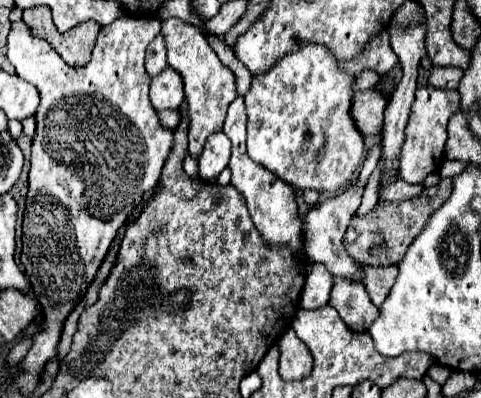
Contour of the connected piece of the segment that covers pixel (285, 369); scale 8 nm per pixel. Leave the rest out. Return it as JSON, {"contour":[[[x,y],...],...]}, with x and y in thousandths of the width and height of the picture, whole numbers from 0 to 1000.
{"contour":[[[609,824],[593,829],[584,849],[576,854],[576,869],[584,874],[580,899],[580,940],[588,955],[630,955],[647,940],[651,925],[651,894],[642,874],[617,849]]]}

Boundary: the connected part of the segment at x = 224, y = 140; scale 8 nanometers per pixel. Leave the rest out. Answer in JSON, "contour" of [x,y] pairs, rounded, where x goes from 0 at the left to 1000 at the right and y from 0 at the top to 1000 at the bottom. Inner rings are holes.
{"contour":[[[468,332],[439,337],[414,392],[414,447],[443,457],[472,422],[476,397],[480,397],[480,352],[468,342]]]}

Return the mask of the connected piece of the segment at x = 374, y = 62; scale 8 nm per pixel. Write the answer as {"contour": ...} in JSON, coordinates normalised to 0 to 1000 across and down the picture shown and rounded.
{"contour":[[[796,80],[788,90],[775,95],[775,111],[767,111],[767,121],[759,121],[759,141],[751,141],[751,151],[726,151],[726,156],[713,156],[709,171],[717,176],[734,176],[738,191],[751,186],[751,176],[759,171],[775,171],[780,181],[788,186],[809,186],[821,166],[830,161],[830,146],[825,136],[817,131],[813,111],[809,111],[809,85]]]}

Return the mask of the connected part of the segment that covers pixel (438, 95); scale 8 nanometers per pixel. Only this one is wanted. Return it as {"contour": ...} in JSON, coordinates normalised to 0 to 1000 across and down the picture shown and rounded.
{"contour":[[[884,216],[867,226],[854,291],[842,322],[842,362],[834,377],[834,447],[850,462],[875,462],[904,422],[913,422],[929,352],[929,307],[954,281],[954,231]]]}

